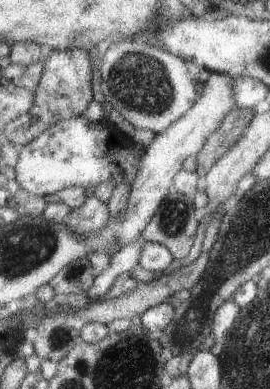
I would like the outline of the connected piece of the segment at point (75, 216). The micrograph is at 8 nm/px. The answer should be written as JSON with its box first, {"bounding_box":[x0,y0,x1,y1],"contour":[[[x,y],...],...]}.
{"bounding_box":[68,195,112,235],"contour":[[[92,195],[82,209],[76,209],[70,215],[68,225],[76,235],[90,235],[100,231],[110,221],[110,215],[112,215],[110,205],[104,203],[98,195]]]}

